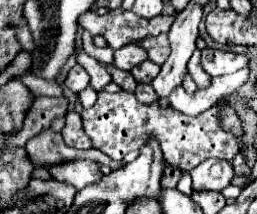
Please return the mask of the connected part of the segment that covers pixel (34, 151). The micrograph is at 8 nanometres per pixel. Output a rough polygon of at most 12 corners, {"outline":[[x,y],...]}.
{"outline":[[44,130],[28,140],[34,168],[50,168],[80,159],[110,168],[125,165],[104,152],[70,148],[62,134]]}

